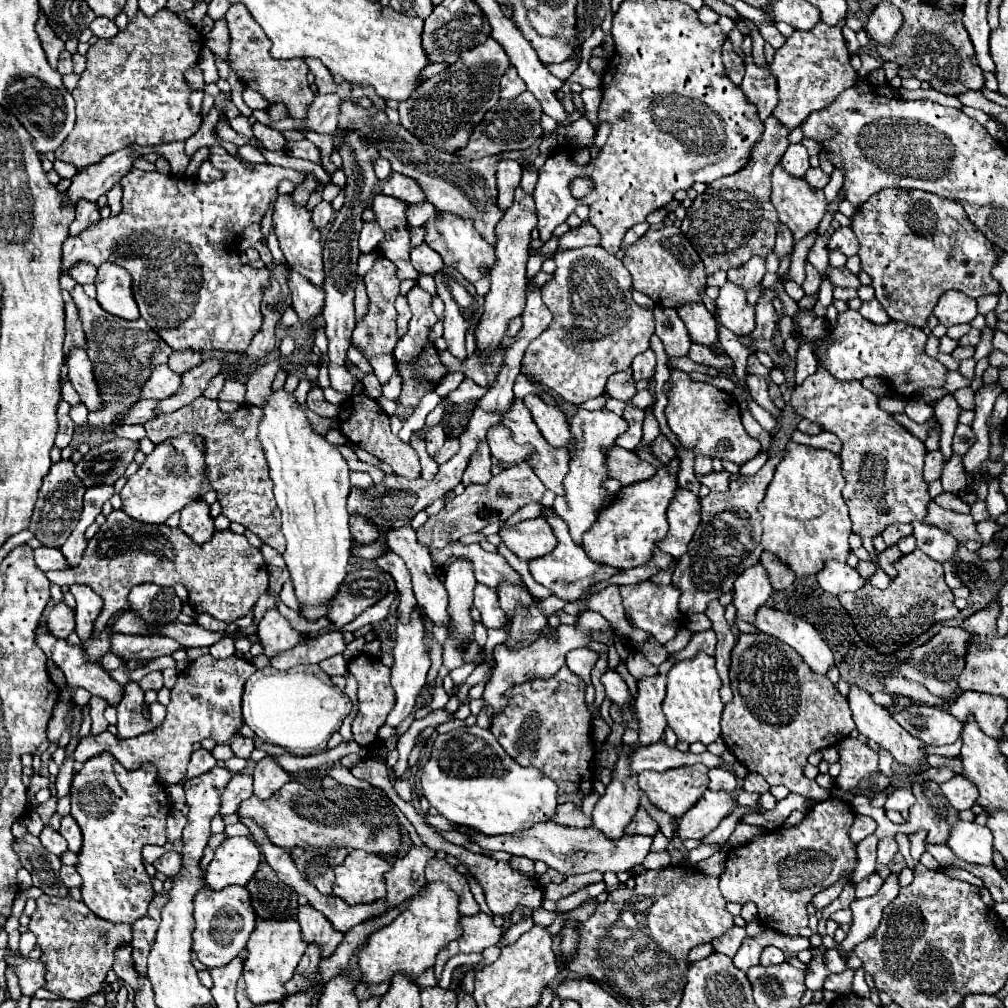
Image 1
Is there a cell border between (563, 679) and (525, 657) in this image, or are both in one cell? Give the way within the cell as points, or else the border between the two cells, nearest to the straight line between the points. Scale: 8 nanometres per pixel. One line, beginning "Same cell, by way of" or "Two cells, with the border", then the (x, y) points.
Two cells, with the border (504, 708), (509, 702), (506, 695), (509, 689), (531, 682), (533, 679), (552, 678), (560, 668), (565, 666)

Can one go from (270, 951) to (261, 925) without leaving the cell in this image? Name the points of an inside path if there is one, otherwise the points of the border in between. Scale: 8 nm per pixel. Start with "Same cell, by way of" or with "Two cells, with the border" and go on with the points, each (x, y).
Same cell, by way of (266, 938)

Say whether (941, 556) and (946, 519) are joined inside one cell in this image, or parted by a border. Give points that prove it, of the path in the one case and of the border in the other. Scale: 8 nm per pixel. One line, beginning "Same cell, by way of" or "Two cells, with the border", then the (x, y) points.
Two cells, with the border (924, 519), (926, 524), (947, 530), (959, 543)

